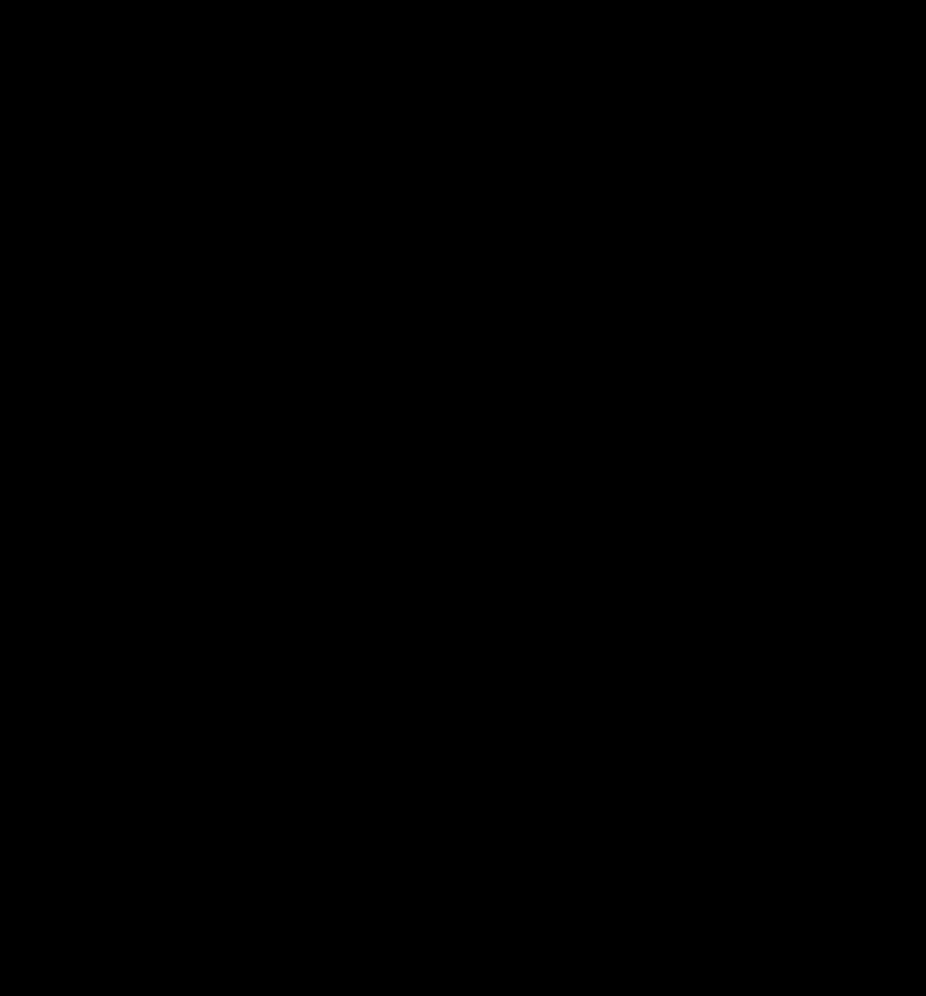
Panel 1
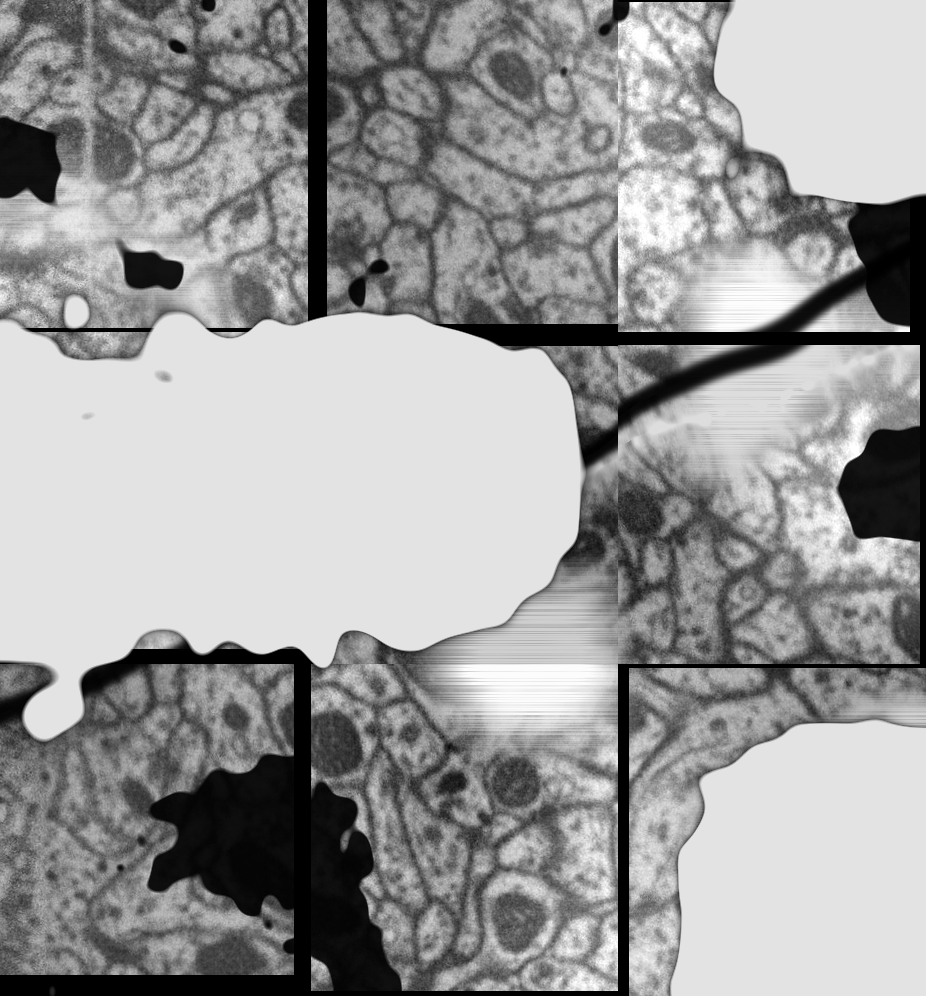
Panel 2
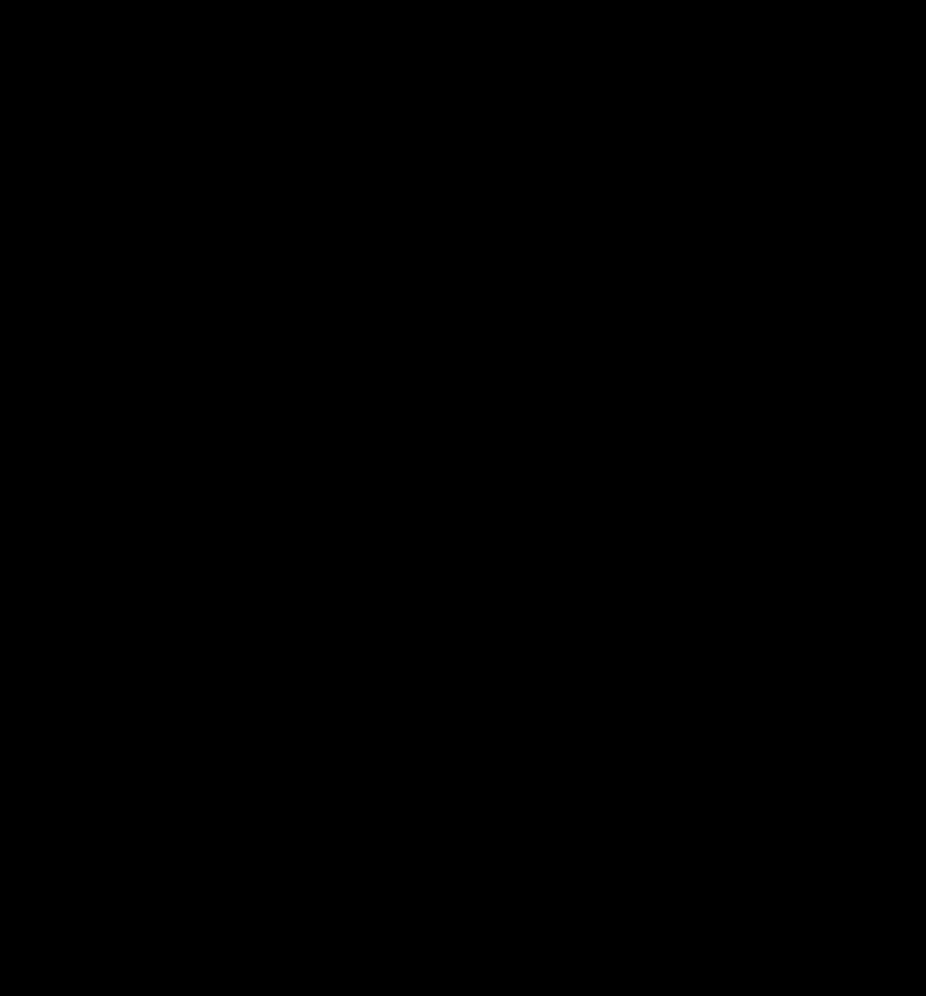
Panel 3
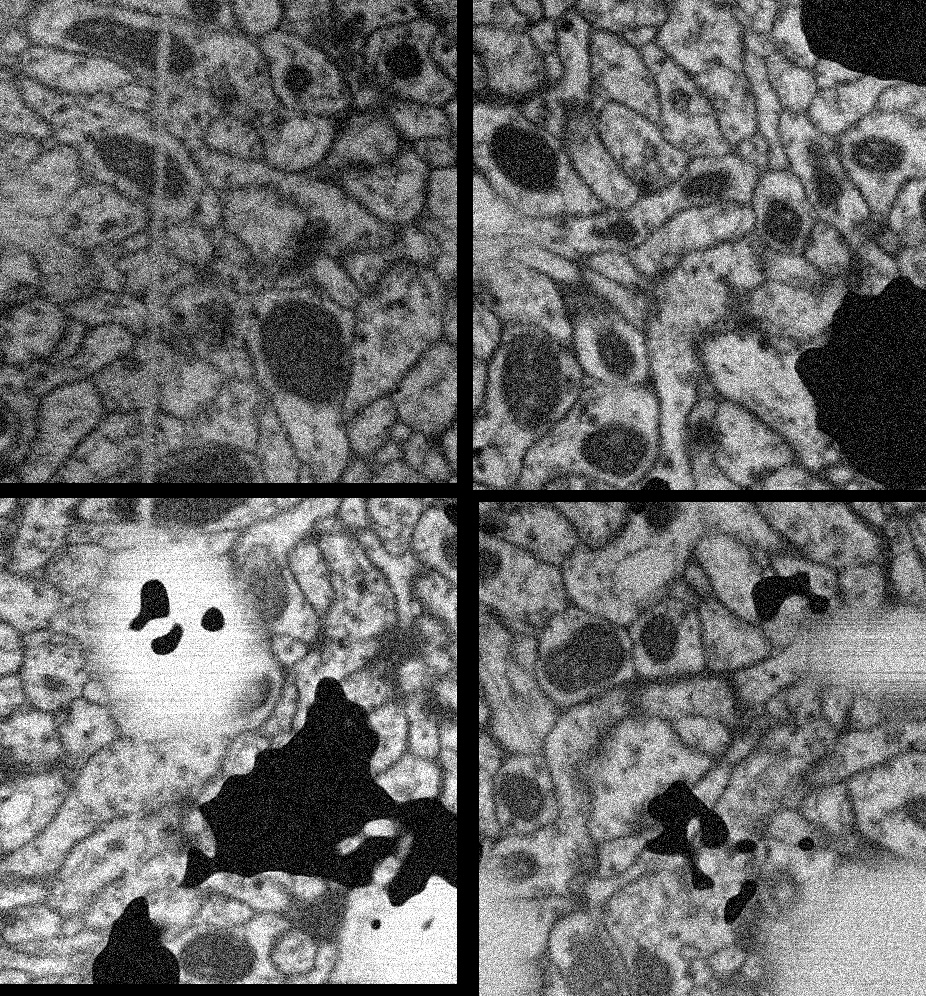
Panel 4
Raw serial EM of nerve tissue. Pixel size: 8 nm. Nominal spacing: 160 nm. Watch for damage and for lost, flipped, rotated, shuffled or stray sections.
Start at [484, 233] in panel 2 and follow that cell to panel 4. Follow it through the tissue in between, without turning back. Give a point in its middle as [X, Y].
[532, 382]

